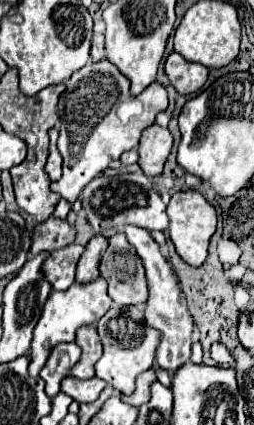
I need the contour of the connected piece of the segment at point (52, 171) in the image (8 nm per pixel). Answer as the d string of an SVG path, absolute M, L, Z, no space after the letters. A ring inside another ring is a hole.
M57 129L49 131L49 139L51 139L51 145L49 145L49 159L45 165L45 173L51 181L57 181L61 177L61 155L57 151Z

